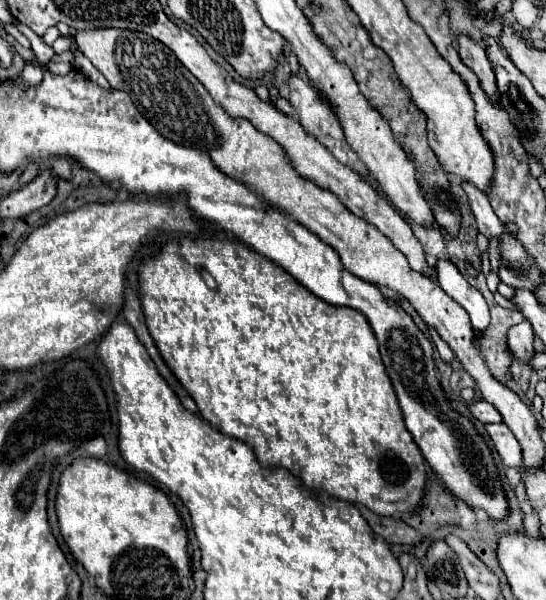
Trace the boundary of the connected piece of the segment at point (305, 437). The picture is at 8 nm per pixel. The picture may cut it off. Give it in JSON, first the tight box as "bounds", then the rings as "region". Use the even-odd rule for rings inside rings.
{"bounds":[140,236,428,516],"region":[[[178,236],[178,240],[166,242],[154,258],[146,258],[140,266],[140,290],[142,290],[142,310],[146,316],[148,330],[168,364],[168,368],[174,372],[174,376],[180,380],[180,384],[186,388],[186,392],[194,398],[200,414],[204,414],[206,422],[210,422],[218,432],[232,436],[236,440],[246,442],[260,466],[264,468],[286,468],[294,478],[298,478],[308,490],[312,490],[318,498],[336,498],[344,502],[362,504],[368,510],[376,512],[378,516],[408,516],[416,514],[424,500],[424,490],[428,484],[426,478],[426,466],[424,458],[408,432],[394,388],[390,384],[390,378],[386,374],[386,368],[382,364],[376,336],[366,320],[364,314],[360,314],[354,308],[348,306],[332,306],[318,296],[314,296],[308,288],[304,288],[300,282],[296,282],[294,276],[290,276],[284,268],[274,264],[272,260],[264,258],[256,250],[252,250],[246,244],[236,244],[228,240],[218,238],[196,238],[194,236]],[[206,276],[212,276],[216,280],[216,288],[212,290],[206,284]]]}

